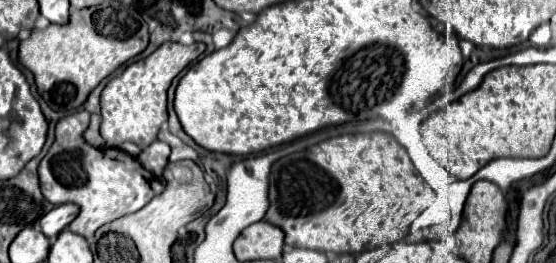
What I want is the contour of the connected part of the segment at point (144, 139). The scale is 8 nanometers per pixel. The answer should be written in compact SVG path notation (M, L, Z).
M163 43L147 59L131 63L121 75L113 77L101 93L101 137L109 147L117 147L125 141L131 141L139 147L147 147L157 139L161 123L167 121L167 89L171 81L201 53L205 43L181 45L181 43Z

